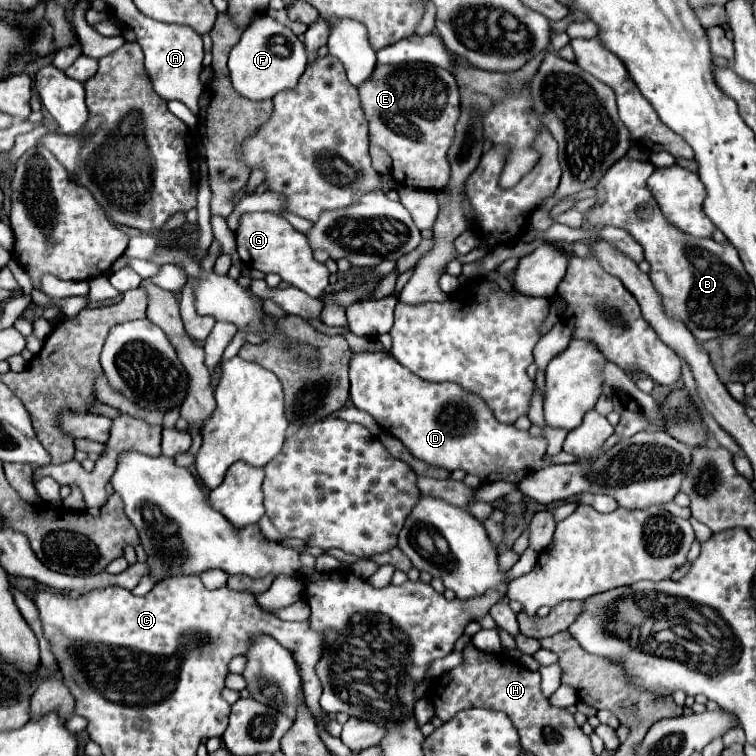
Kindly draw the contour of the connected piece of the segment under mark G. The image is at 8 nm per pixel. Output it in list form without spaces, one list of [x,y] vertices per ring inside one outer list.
[[[252,212],[241,216],[236,230],[237,253],[242,262],[264,273],[278,273],[282,281],[298,287],[310,297],[322,297],[328,287],[328,267],[312,257],[312,249],[304,233],[296,231],[284,217],[270,212]]]

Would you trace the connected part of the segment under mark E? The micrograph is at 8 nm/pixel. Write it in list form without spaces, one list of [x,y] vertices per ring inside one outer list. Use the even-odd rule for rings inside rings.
[[[428,65],[408,67],[376,67],[372,79],[360,85],[360,99],[364,115],[370,123],[370,143],[386,149],[392,157],[392,177],[406,187],[440,191],[450,181],[448,149],[456,135],[456,121],[460,117],[460,91],[450,71]]]

